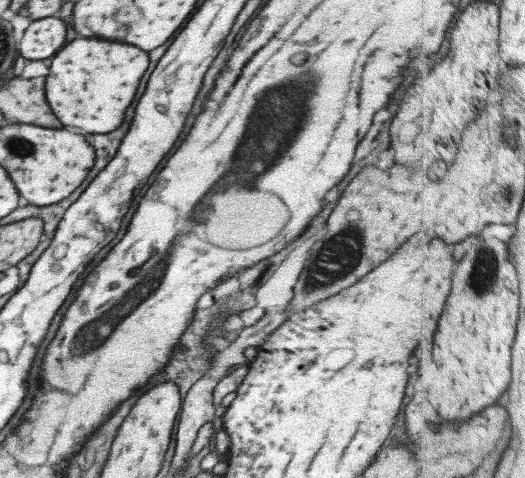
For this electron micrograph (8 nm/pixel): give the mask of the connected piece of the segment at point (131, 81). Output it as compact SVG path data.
M75 39L51 61L45 85L49 107L63 125L73 125L87 133L111 133L121 125L147 67L147 53L135 45L101 39Z

